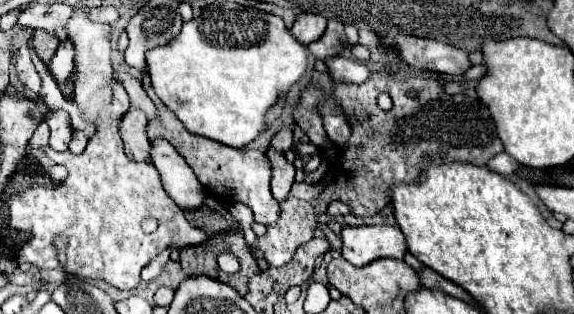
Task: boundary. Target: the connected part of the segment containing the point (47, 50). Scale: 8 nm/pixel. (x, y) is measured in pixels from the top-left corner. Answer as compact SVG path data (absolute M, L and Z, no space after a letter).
M36 30L34 36L32 36L32 44L34 44L38 56L40 56L44 62L48 62L48 60L54 56L56 48L58 48L58 38L56 38L54 34L50 34L50 32Z

